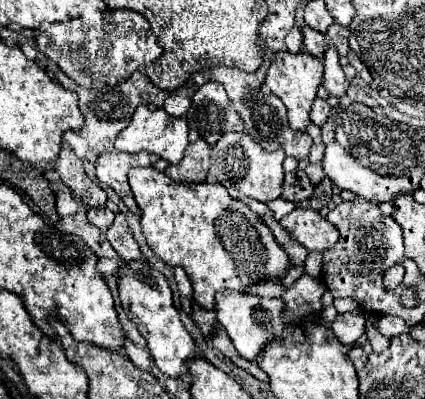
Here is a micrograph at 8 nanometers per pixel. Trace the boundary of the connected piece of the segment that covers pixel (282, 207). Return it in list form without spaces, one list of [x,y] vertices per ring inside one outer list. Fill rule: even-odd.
[[[278,198],[278,200],[272,200],[272,202],[266,202],[266,206],[270,208],[270,212],[272,212],[272,216],[274,216],[276,220],[280,220],[282,216],[290,214],[290,212],[296,208],[294,204],[290,204],[290,202],[282,200],[282,198]]]

